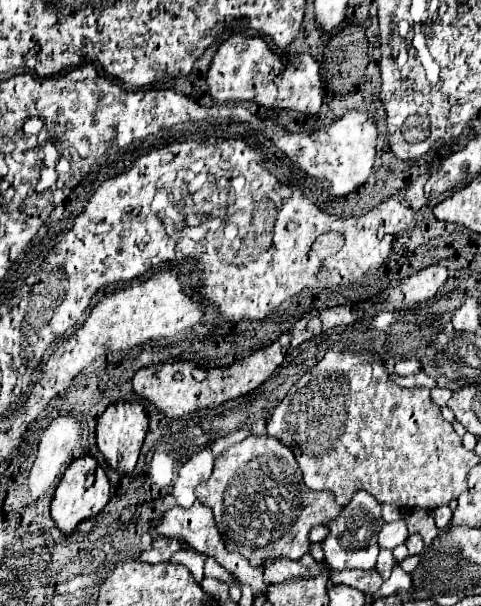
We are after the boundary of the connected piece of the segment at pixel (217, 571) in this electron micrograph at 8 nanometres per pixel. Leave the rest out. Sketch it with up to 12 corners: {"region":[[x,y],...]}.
{"region":[[214,558],[204,564],[204,576],[220,579],[228,586],[235,580]]}

